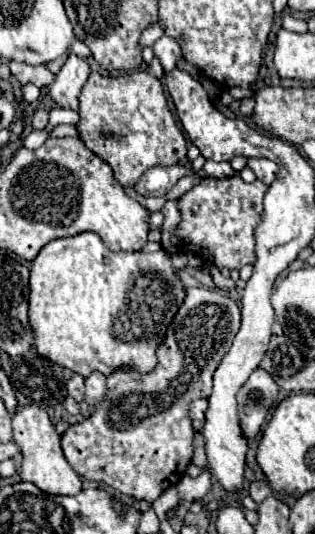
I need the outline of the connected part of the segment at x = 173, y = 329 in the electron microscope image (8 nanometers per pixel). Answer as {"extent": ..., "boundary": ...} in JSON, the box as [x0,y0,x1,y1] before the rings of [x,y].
{"extent":[62,287,240,503],"boundary":[[[196,287],[186,289],[184,305],[180,305],[174,321],[168,327],[164,341],[158,345],[158,365],[152,373],[136,373],[134,369],[128,371],[114,371],[108,375],[108,393],[104,401],[100,401],[94,413],[70,425],[62,433],[62,451],[66,461],[72,469],[88,481],[98,481],[114,487],[122,495],[144,499],[148,503],[156,501],[160,493],[180,481],[186,473],[186,467],[192,459],[192,421],[188,417],[188,405],[194,399],[208,397],[212,391],[212,373],[216,371],[218,363],[226,355],[240,329],[240,307],[224,293]]]}

